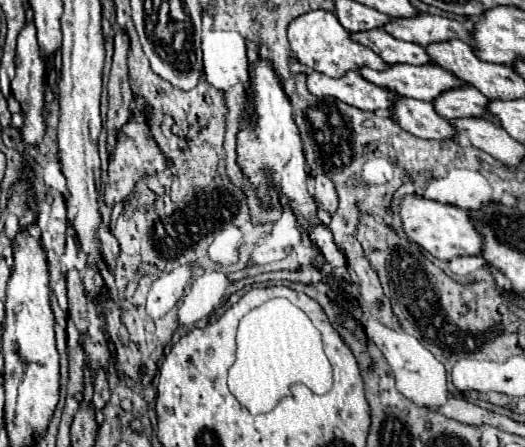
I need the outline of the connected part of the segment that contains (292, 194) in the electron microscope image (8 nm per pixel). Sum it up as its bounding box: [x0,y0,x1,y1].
[237,56,319,222]

